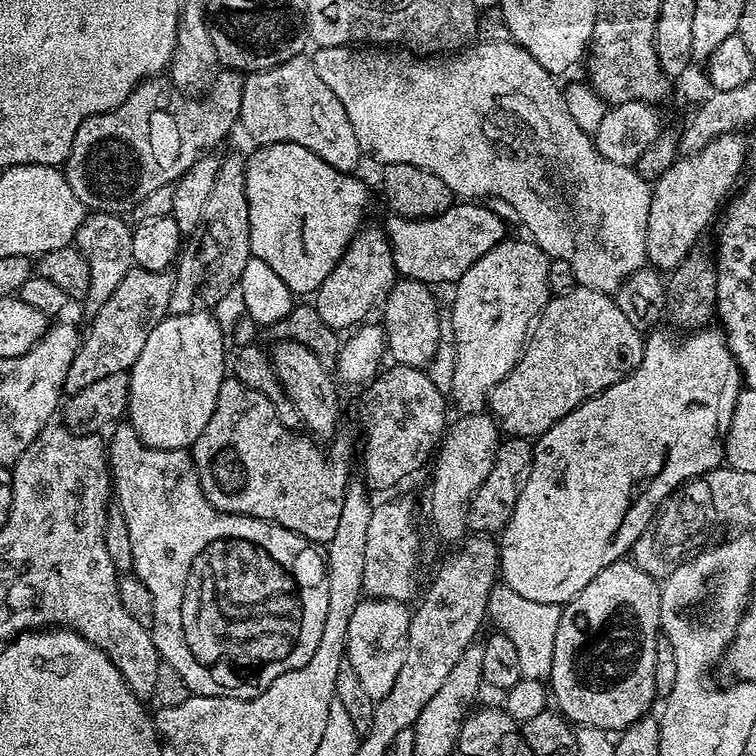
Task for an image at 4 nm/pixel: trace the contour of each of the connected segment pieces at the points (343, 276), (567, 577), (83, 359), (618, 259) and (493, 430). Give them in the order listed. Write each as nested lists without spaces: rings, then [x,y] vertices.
[[[361,227],[356,237],[346,246],[338,266],[330,270],[326,282],[314,294],[314,306],[318,310],[318,318],[326,322],[326,326],[337,330],[355,329],[365,323],[372,311],[379,309],[390,290],[396,285],[398,273],[392,242],[383,227]]]
[[[705,326],[699,330],[689,331],[687,334],[677,334],[675,331],[672,331],[673,333],[660,332],[661,330],[649,331],[644,341],[642,362],[626,379],[602,390],[596,396],[591,396],[570,414],[566,414],[566,418],[554,422],[550,430],[535,437],[532,445],[530,474],[520,488],[518,502],[514,506],[514,514],[510,516],[510,522],[498,536],[499,575],[503,583],[508,584],[510,590],[514,590],[514,594],[522,594],[522,598],[530,598],[530,602],[550,602],[561,606],[567,604],[589,584],[590,578],[594,578],[598,570],[606,570],[606,566],[610,566],[616,560],[625,559],[631,553],[634,542],[642,538],[646,526],[650,526],[650,522],[656,517],[656,511],[664,505],[664,500],[671,492],[676,491],[687,480],[693,480],[694,477],[706,474],[725,463],[724,439],[730,430],[730,422],[734,418],[734,406],[742,391],[742,377],[740,367],[736,365],[736,359],[728,349],[728,340],[723,331],[719,327],[712,327]]]
[[[135,266],[130,269],[126,278],[118,282],[118,290],[106,298],[103,306],[95,309],[93,316],[96,317],[88,332],[86,328],[83,333],[74,362],[70,362],[70,370],[66,370],[65,393],[77,392],[82,386],[98,382],[98,378],[110,378],[110,374],[132,369],[138,354],[142,354],[142,346],[146,346],[146,338],[150,338],[150,330],[169,315],[170,294],[174,294],[175,281],[171,271],[151,272]]]
[[[511,39],[506,41],[476,42],[455,54],[437,54],[421,58],[417,53],[407,50],[389,50],[384,46],[345,46],[342,48],[315,49],[316,56],[311,57],[312,64],[318,70],[318,78],[334,90],[338,102],[346,110],[346,118],[350,118],[350,126],[354,126],[354,134],[358,138],[361,149],[368,152],[381,165],[406,162],[414,166],[422,166],[430,170],[430,174],[438,174],[446,186],[450,186],[453,197],[463,198],[468,202],[484,202],[487,196],[497,196],[505,200],[520,215],[522,223],[528,227],[527,235],[543,250],[545,256],[554,260],[570,262],[574,270],[574,278],[581,288],[589,288],[595,292],[615,294],[634,270],[645,267],[648,259],[646,246],[646,226],[650,214],[653,185],[643,180],[635,167],[618,166],[618,162],[610,162],[598,154],[593,137],[585,133],[574,120],[564,101],[561,85],[556,85],[557,77],[548,72],[532,57],[528,51]]]
[[[470,412],[456,419],[451,421],[445,431],[434,458],[436,473],[432,476],[432,524],[442,539],[460,542],[469,531],[468,509],[472,497],[482,482],[486,482],[490,470],[496,464],[496,452],[502,443],[502,433],[495,419],[484,412]]]

